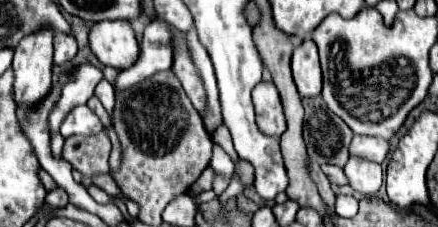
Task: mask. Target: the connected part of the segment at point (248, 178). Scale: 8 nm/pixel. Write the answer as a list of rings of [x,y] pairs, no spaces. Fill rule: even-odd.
[[[239,160],[239,164],[237,164],[235,172],[237,172],[237,176],[239,176],[239,180],[241,180],[243,188],[249,188],[249,186],[253,184],[255,170],[253,170],[253,166],[251,166],[249,162],[245,162],[245,160]]]

